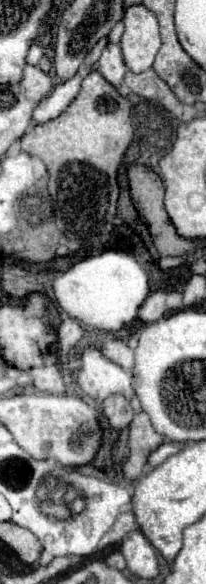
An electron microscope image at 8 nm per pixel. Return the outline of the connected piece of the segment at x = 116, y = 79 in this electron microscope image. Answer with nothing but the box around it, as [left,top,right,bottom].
[98,44,126,86]

